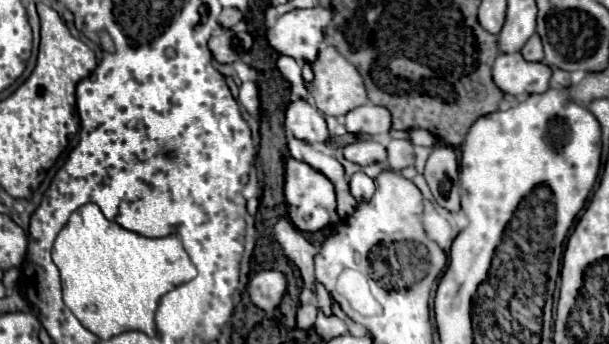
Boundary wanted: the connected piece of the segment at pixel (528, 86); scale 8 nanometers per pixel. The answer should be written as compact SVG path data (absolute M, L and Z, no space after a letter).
M500 52L492 64L492 78L504 94L526 98L550 88L552 68L544 62L528 62L520 52Z

